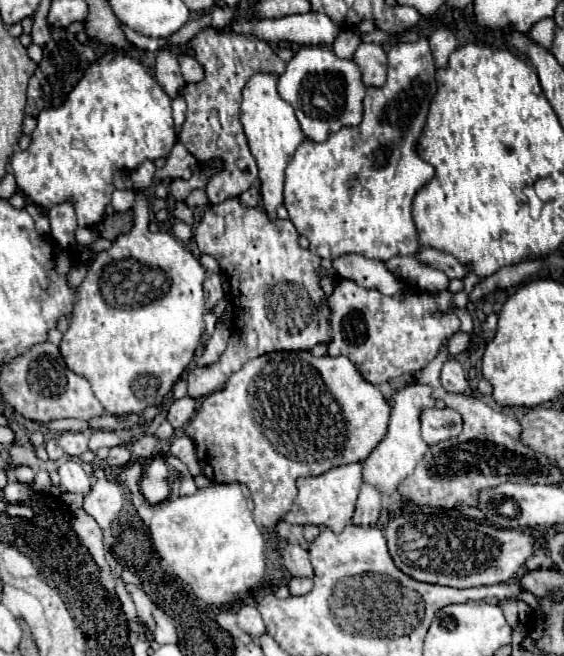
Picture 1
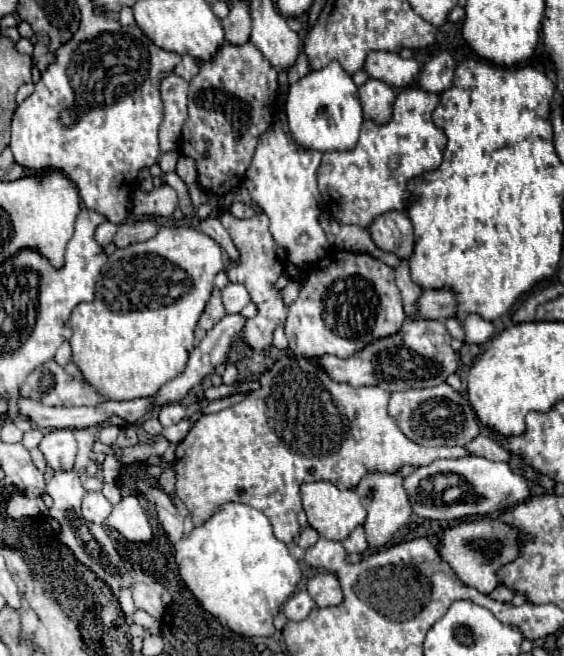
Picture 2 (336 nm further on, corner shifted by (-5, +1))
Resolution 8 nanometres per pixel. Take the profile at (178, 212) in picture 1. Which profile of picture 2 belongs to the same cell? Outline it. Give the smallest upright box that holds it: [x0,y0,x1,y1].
[130,184,178,216]

